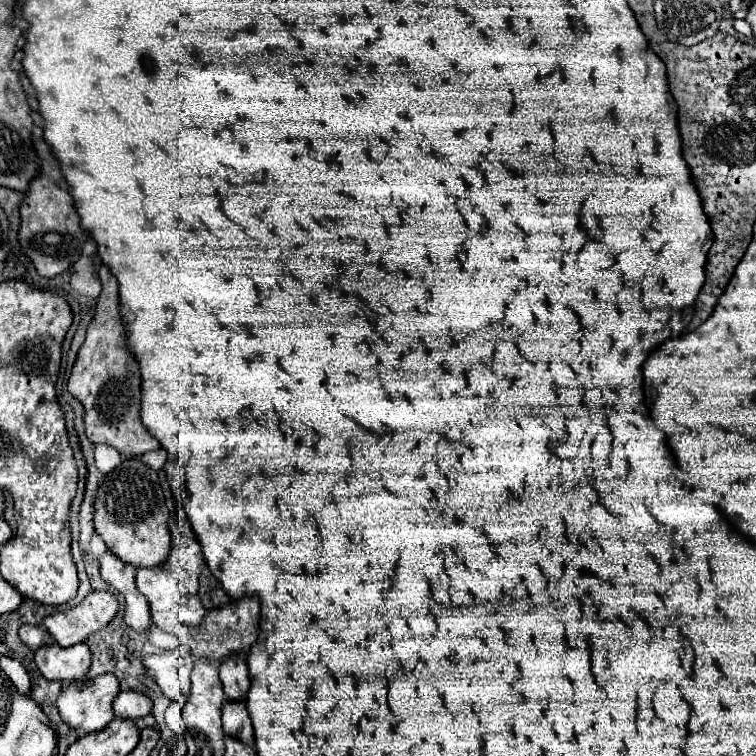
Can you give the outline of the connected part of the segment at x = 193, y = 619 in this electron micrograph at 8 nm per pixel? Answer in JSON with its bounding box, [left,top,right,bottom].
[136,537,204,631]

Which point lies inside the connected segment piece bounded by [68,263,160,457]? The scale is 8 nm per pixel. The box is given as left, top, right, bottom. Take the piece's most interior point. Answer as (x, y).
(106, 377)

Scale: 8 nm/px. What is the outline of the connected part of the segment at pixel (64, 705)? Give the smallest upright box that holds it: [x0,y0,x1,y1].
[56,674,120,733]

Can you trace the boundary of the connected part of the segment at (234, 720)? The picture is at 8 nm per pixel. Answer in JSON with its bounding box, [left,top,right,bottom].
[222,701,254,747]

